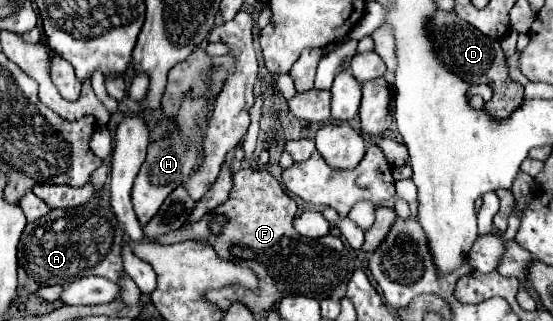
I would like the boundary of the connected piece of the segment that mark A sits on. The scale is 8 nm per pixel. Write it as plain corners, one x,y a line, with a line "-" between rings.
95,202
83,204
69,210
51,210
47,218
31,222
25,226
19,242
19,296
29,296
31,292
51,286
67,284
77,276
103,276
117,282
123,276
121,266
121,246
123,234
115,214

